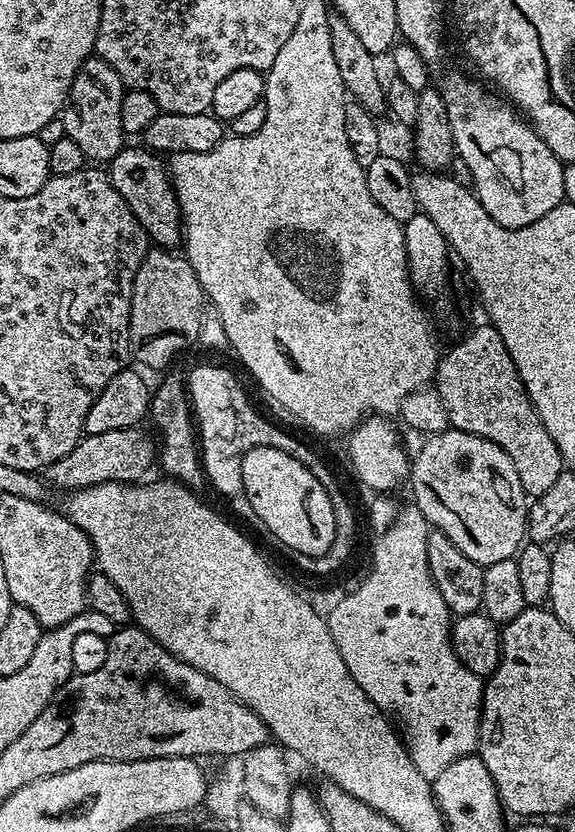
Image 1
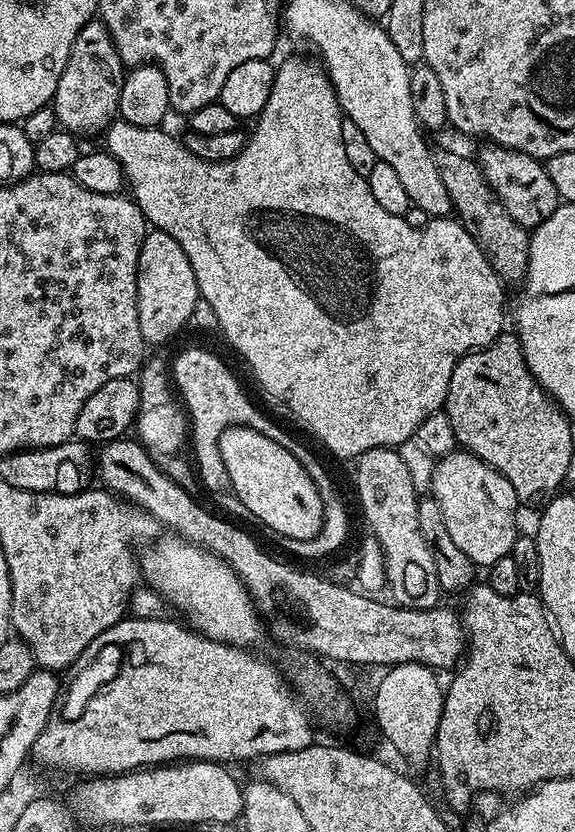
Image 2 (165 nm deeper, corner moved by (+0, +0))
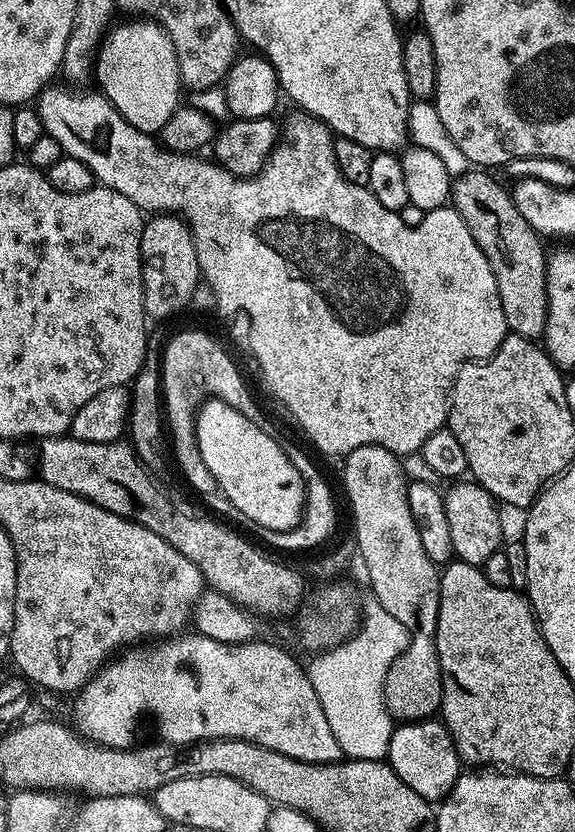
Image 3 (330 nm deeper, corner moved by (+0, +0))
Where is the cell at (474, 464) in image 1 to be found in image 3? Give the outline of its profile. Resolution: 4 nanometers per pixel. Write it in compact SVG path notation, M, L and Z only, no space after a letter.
M464 482L453 483L449 487L453 488L444 492L446 522L450 522L450 542L455 559L482 566L484 577L494 582L494 586L510 588L510 566L506 554L501 550L505 537L503 538L504 528L500 525L501 509L498 507L498 501L478 483L460 483Z

